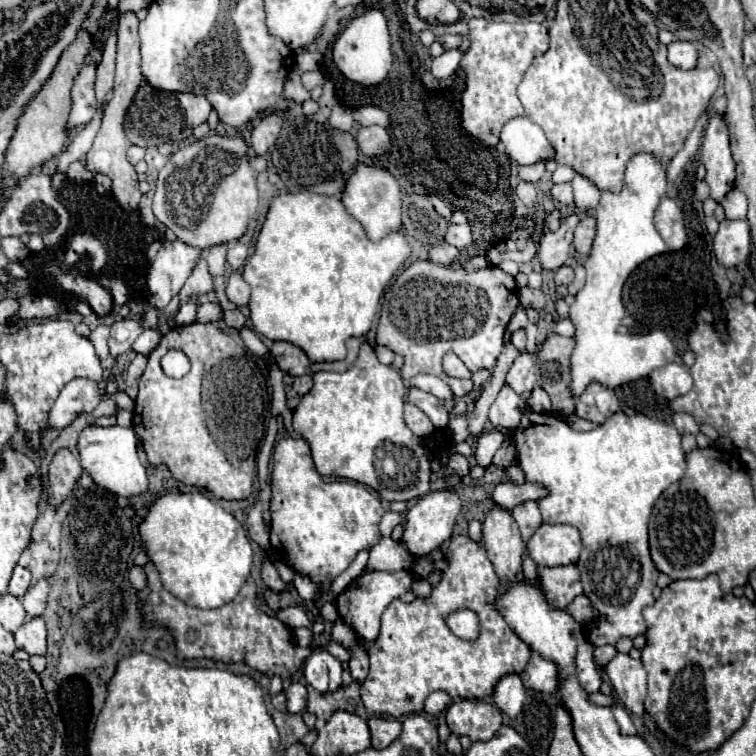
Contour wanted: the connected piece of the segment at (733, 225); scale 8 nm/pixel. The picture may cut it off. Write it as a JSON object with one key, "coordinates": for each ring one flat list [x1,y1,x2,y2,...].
{"coordinates":[[722,220,714,236,714,252,724,268,738,266,750,254,750,226,746,220]]}

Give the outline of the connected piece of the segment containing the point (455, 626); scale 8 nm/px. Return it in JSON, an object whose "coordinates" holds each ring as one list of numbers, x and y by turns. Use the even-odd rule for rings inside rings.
{"coordinates":[[458,610,456,614,448,616,450,630,462,640,476,640,478,638,478,618,470,610]]}

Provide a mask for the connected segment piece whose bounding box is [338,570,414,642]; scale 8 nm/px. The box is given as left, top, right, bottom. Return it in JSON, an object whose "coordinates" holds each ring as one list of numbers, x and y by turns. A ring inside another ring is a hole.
{"coordinates":[[408,570,402,572,368,572,362,574,360,578,352,580,350,586,338,596,338,612,340,618,364,640,376,640,378,638,378,630,380,630,380,616,382,612,388,608,388,604,402,596,406,590,410,590,410,584,414,580,414,574]]}

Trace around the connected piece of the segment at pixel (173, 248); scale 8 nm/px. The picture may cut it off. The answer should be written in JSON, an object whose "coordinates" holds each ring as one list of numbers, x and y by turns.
{"coordinates":[[166,240,160,246,154,262,150,264,150,272,146,278,150,304,156,308,164,308,174,296,178,296,198,258,200,250,180,240]]}

